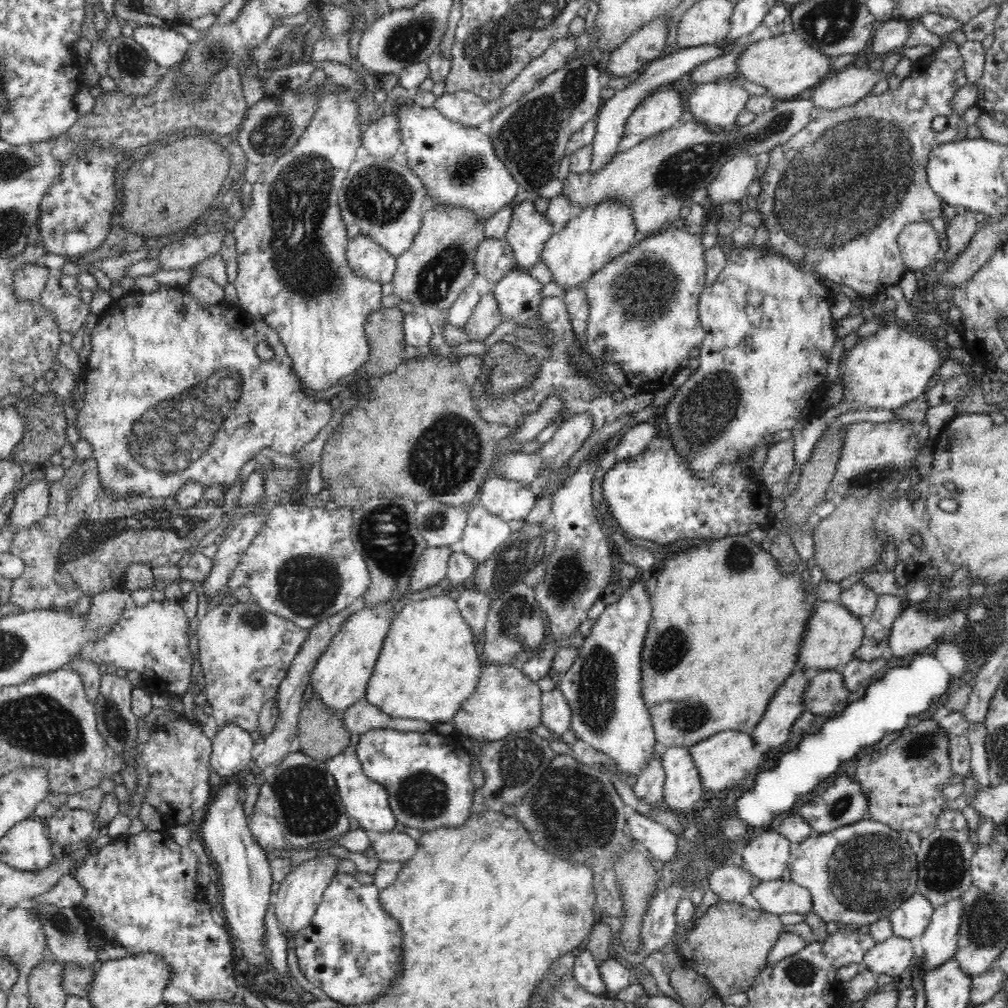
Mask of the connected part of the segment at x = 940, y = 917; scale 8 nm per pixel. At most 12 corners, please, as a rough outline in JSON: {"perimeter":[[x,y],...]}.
{"perimeter":[[960,896],[935,909],[921,936],[924,974],[955,956]]}

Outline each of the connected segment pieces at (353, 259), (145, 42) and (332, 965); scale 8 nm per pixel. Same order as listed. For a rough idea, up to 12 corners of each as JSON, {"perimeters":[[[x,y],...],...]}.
{"perimeters":[[[362,232],[346,257],[358,275],[394,280],[396,257]],[[139,25],[132,36],[161,69],[178,65],[190,47],[169,26]],[[339,873],[293,936],[302,975],[344,1006],[405,974],[376,883]]]}

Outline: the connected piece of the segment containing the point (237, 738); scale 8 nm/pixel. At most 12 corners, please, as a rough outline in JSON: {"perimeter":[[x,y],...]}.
{"perimeter":[[218,728],[210,768],[228,780],[252,765],[251,733]]}

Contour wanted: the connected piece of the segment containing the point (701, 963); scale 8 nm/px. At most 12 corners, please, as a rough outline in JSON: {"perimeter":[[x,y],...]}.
{"perimeter":[[721,901],[677,944],[718,997],[748,992],[779,914]]}

